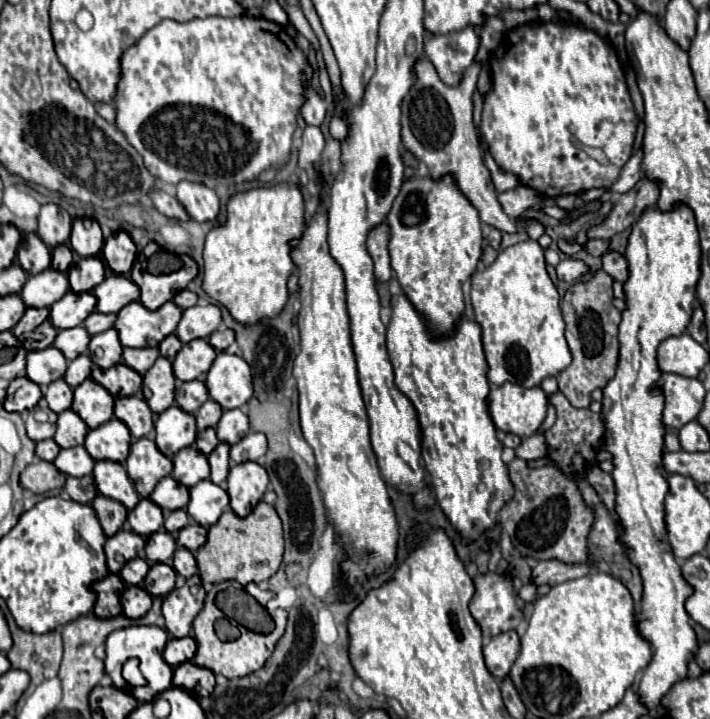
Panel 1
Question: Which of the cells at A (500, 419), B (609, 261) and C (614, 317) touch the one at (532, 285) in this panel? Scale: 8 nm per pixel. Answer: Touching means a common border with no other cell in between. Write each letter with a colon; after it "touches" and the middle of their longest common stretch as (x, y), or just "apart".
A: touches (514, 383)
B: apart
C: touches (564, 337)

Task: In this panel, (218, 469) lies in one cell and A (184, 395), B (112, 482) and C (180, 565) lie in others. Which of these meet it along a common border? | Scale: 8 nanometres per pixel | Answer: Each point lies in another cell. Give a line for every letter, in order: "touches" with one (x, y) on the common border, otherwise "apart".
A: apart
B: apart
C: apart

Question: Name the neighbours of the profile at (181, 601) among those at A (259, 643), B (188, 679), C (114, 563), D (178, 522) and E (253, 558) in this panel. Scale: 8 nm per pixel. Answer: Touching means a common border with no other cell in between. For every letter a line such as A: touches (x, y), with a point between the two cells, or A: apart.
A: touches (198, 611)
B: apart
C: apart
D: apart
E: touches (201, 580)

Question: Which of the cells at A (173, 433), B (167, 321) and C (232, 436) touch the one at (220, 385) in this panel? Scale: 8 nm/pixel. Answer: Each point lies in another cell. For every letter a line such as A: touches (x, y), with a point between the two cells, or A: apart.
A: apart
B: apart
C: touches (232, 408)

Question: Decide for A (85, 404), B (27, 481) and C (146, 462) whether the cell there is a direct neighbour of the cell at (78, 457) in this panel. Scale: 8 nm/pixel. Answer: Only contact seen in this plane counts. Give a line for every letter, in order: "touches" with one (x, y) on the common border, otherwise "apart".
A: apart
B: touches (58, 469)
C: apart

